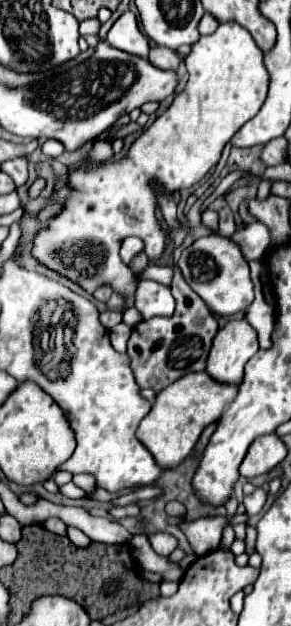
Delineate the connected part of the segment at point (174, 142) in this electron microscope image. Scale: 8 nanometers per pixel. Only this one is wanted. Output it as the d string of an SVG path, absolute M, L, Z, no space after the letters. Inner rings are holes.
M235 22L219 24L219 28L213 34L201 36L191 46L191 52L183 60L189 72L189 80L183 92L175 94L173 104L133 142L127 158L123 158L121 162L93 168L89 172L77 170L69 176L69 186L73 194L69 196L63 212L41 230L33 248L33 254L39 262L47 264L59 274L81 284L91 294L95 288L103 284L111 284L115 292L125 296L127 306L131 306L135 284L133 284L129 266L125 266L125 262L119 258L119 244L127 236L141 236L144 251L152 260L161 258L163 248L165 248L165 232L159 228L157 218L155 218L157 204L155 204L155 194L149 182L155 178L157 182L163 184L165 190L181 190L185 186L197 184L219 162L223 148L231 140L231 136L259 112L261 104L267 98L269 72L263 64L263 52L259 50L251 34L241 24L235 24Z

